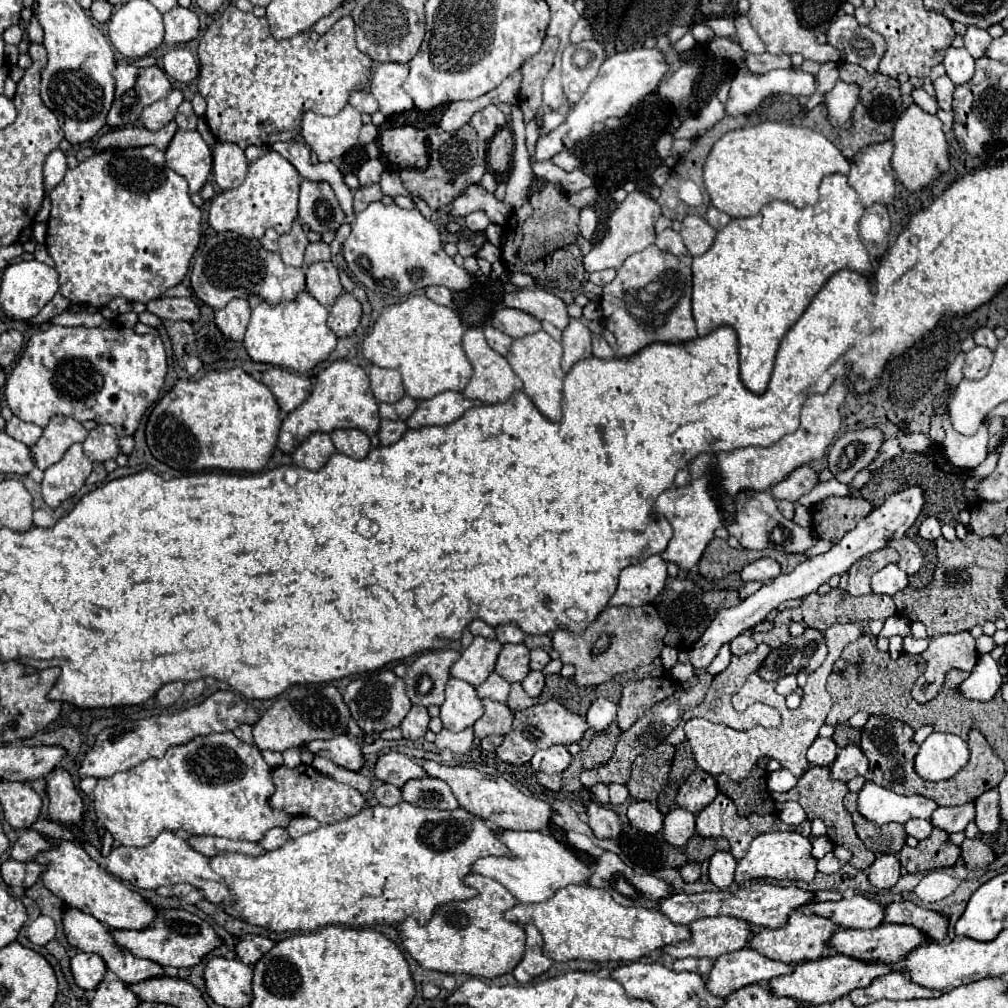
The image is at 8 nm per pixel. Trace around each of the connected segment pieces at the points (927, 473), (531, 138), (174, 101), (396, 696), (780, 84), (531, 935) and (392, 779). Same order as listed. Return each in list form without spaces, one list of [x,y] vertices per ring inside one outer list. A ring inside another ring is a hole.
[[[933,449],[931,453],[909,453],[909,451],[903,451],[897,457],[885,461],[885,465],[873,473],[869,483],[861,489],[861,495],[871,505],[881,505],[891,493],[895,493],[899,489],[905,489],[905,487],[921,485],[921,487],[925,487],[925,511],[921,513],[919,521],[923,517],[927,517],[927,515],[933,515],[933,517],[941,519],[941,523],[957,525],[959,523],[959,513],[963,509],[975,507],[975,503],[981,501],[981,499],[977,499],[977,491],[975,489],[973,491],[965,489],[965,481],[967,479],[969,479],[969,469],[961,469],[961,467],[951,465],[939,449]]]
[[[529,121],[527,123],[527,149],[529,149],[529,155],[533,159],[535,155],[535,143],[539,139],[539,131],[537,131],[537,123],[535,121]]]
[[[173,89],[165,99],[159,99],[153,105],[145,107],[139,119],[147,129],[157,131],[175,117],[175,111],[181,103],[183,103],[183,93],[179,89]]]
[[[389,669],[367,673],[363,677],[353,679],[347,685],[345,693],[343,693],[343,701],[347,703],[353,721],[359,725],[359,729],[363,733],[381,733],[385,729],[399,727],[401,721],[405,719],[405,715],[409,713],[409,709],[413,707],[411,701],[409,701],[409,697],[405,695],[405,683],[403,683],[403,679],[397,677]]]
[[[747,67],[739,69],[739,75],[735,75],[731,81],[729,99],[725,103],[727,115],[753,113],[765,97],[779,93],[809,97],[815,91],[815,77],[801,69],[775,69],[762,74],[764,73],[749,73]]]
[[[527,925],[525,927],[527,931],[527,949],[525,949],[525,957],[523,961],[515,967],[513,975],[519,983],[529,983],[533,981],[535,977],[543,975],[555,961],[549,959],[545,953],[543,953],[543,937],[539,935],[537,927],[535,925]]]
[[[395,751],[379,757],[379,761],[375,765],[375,775],[381,781],[391,783],[395,787],[403,787],[409,779],[429,777],[427,771],[417,761],[413,761],[405,753],[395,753]]]

